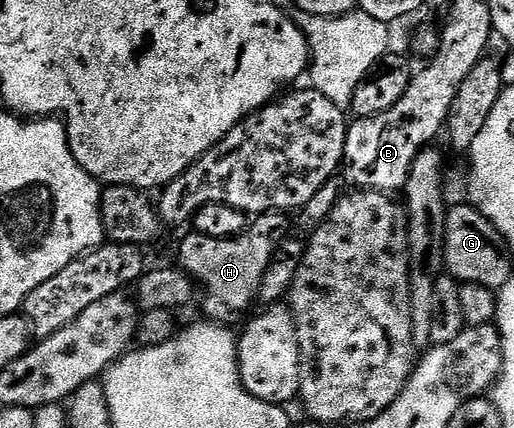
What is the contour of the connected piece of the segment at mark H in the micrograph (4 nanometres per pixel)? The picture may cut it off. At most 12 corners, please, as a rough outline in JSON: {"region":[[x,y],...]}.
{"region":[[284,214],[238,237],[193,231],[180,266],[207,289],[210,318],[256,300],[290,236]]}

